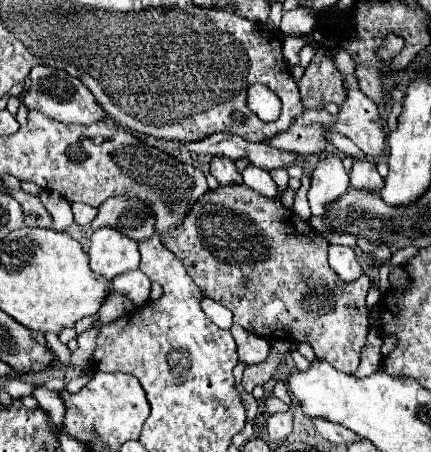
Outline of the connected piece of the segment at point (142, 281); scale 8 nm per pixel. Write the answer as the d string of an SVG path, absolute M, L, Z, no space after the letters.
M129 271L113 279L113 289L117 289L121 295L129 299L149 299L151 281L143 271Z

